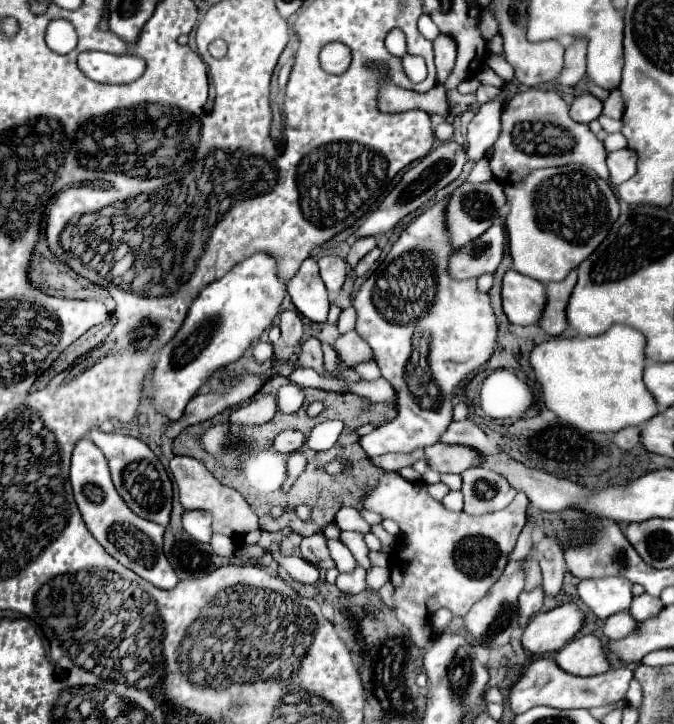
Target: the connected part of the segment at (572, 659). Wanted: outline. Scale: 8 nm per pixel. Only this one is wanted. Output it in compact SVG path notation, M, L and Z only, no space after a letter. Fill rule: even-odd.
M581 636L565 644L555 654L555 662L561 670L573 676L595 676L609 670L607 656L597 636Z

